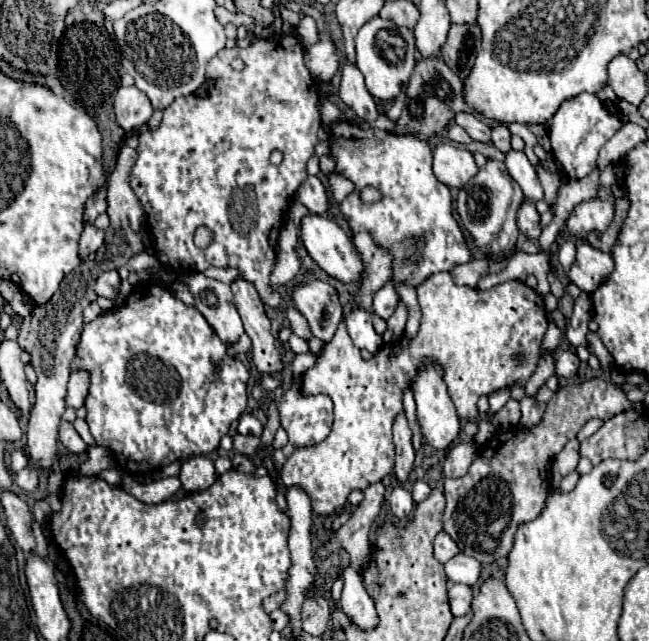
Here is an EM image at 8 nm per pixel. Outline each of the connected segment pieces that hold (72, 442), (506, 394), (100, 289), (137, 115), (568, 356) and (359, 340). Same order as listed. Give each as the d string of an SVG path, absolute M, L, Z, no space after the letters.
M62 422L62 426L60 426L60 442L72 454L80 454L80 452L86 452L88 450L88 446L82 442L82 438L78 436L78 432L74 430L74 426L70 422Z
M504 388L502 392L494 392L494 396L490 396L490 412L498 412L506 402L510 400L510 390Z
M110 270L110 272L104 272L98 280L96 280L96 294L98 296L104 296L108 300L114 300L114 296L118 294L118 288L120 288L120 276L116 270Z
M128 86L116 92L114 112L116 112L118 124L126 132L132 132L134 128L144 126L152 118L154 108L144 92L140 92L136 86Z
M560 352L556 358L556 374L562 378L576 376L578 366L580 366L580 360L574 352Z
M356 306L350 310L346 316L346 328L356 348L366 348L370 354L374 354L382 346L382 338L372 328L372 316L364 308Z

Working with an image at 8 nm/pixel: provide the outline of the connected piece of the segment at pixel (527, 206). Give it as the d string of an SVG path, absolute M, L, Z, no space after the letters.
M522 202L516 212L516 222L518 222L518 228L524 236L528 236L530 240L538 240L542 228L540 228L540 214L536 212L534 204Z

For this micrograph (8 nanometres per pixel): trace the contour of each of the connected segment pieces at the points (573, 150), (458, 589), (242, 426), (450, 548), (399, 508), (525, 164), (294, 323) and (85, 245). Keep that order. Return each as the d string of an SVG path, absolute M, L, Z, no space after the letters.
M578 94L574 98L568 98L562 102L558 112L550 120L548 138L552 144L552 154L556 164L560 166L566 180L574 182L584 176L588 176L598 160L598 152L602 146L622 128L622 122L618 116L614 116L596 94Z
M450 584L448 598L450 598L450 608L452 608L454 616L464 616L470 612L470 604L472 604L472 588L470 586Z
M242 414L240 416L240 424L238 424L238 432L244 436L260 436L262 434L262 424L252 416L252 414Z
M440 532L440 534L436 536L436 540L434 540L434 556L436 556L442 564L448 562L450 558L454 558L458 552L460 552L460 550L458 550L456 542L454 542L446 532Z
M396 486L388 498L388 506L390 506L390 512L396 520L406 520L408 514L412 512L414 508L414 502L412 502L412 496L410 496L410 490L404 488L404 486Z
M510 150L506 154L506 168L508 168L508 174L514 178L514 182L522 188L524 196L530 200L530 202L538 202L544 198L544 192L542 192L542 186L540 186L540 180L536 176L536 170L534 166L528 162L526 154L524 152L514 152Z
M288 306L288 308L286 308L286 318L290 320L290 326L292 326L292 330L294 330L296 336L300 336L300 338L304 338L304 340L314 338L312 332L310 332L310 326L308 326L308 322L306 322L306 318L302 316L302 312L298 312L298 308Z
M86 224L82 236L80 236L80 252L82 258L86 258L90 252L96 252L104 242L104 230L96 228L94 224Z

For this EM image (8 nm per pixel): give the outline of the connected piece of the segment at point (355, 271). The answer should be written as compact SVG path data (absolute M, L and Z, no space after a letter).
M314 214L304 216L302 226L300 226L300 240L306 246L308 254L314 258L314 262L328 276L332 276L344 284L352 284L352 282L358 282L362 278L362 274L364 274L362 258L358 256L352 238L334 220L326 218L326 216L314 216Z

